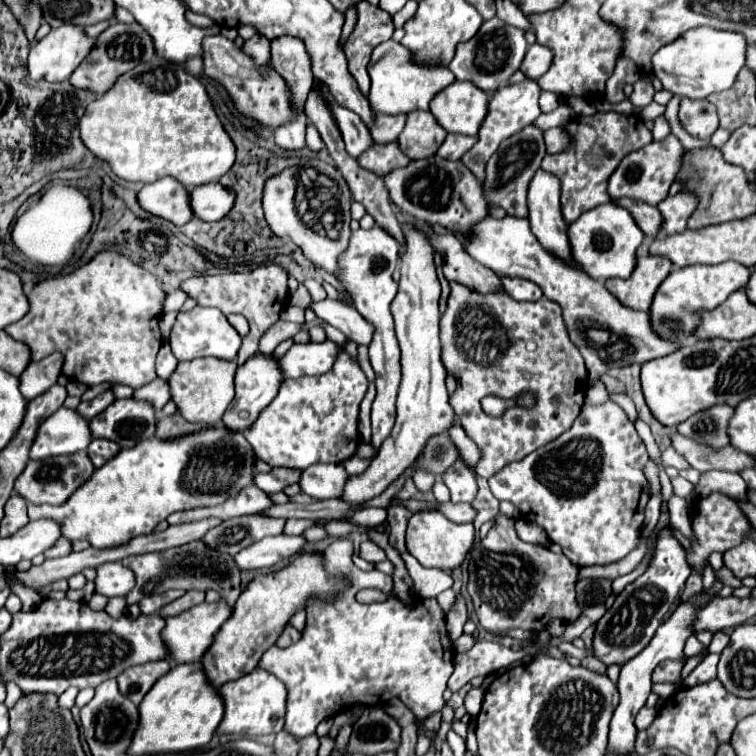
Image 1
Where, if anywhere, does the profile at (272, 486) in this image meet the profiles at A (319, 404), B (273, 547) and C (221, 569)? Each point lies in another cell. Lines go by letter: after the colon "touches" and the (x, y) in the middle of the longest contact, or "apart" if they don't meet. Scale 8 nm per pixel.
A: touches (286, 467)
B: apart
C: apart

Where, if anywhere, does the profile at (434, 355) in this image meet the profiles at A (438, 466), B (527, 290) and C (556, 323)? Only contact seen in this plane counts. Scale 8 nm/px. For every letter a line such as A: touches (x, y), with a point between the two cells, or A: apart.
A: touches (426, 444)
B: apart
C: touches (441, 346)

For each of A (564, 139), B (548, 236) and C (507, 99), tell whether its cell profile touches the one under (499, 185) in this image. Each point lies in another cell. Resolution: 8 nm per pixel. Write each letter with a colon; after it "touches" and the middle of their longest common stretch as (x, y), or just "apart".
A: touches (544, 143)
B: touches (527, 190)
C: touches (498, 147)

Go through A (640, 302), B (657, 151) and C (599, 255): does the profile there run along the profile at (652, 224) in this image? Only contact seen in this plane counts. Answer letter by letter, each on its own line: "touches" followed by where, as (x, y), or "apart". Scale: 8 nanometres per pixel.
A: touches (648, 236)
B: touches (635, 199)
C: touches (630, 215)

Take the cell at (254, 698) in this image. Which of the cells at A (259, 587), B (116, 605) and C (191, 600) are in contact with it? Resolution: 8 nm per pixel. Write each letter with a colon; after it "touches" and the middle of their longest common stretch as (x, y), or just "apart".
A: touches (238, 677)
B: apart
C: apart

